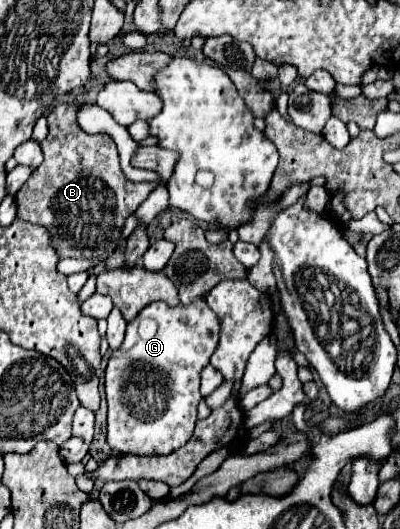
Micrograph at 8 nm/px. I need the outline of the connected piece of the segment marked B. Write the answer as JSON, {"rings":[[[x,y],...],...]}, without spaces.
{"rings":[[[61,103],[53,107],[47,115],[49,135],[41,141],[45,161],[31,173],[29,181],[17,191],[17,217],[29,223],[39,223],[53,233],[59,257],[99,257],[103,253],[113,253],[125,219],[147,199],[147,195],[157,187],[157,183],[133,183],[129,181],[121,167],[115,141],[105,135],[89,135],[77,123],[77,111],[83,103]]]}

